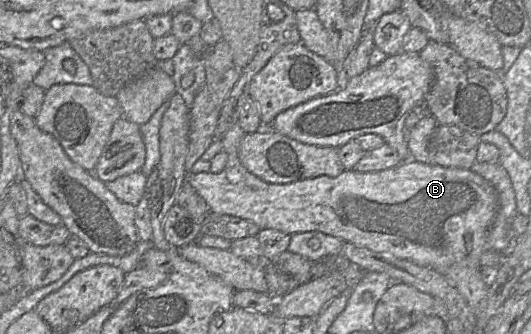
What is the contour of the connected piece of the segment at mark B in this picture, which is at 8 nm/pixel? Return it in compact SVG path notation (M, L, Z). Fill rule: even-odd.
M236 123L223 136L222 151L228 154L228 160L220 173L188 174L189 183L206 201L211 212L246 219L261 229L273 229L289 235L311 231L323 232L357 247L409 260L442 274L459 290L475 316L476 313L485 310L488 286L481 277L480 258L487 250L487 233L499 206L497 191L489 181L470 169L443 167L410 158L382 171L344 170L337 177L323 175L292 183L267 183L250 173L240 162L238 150L245 134L239 123Z

